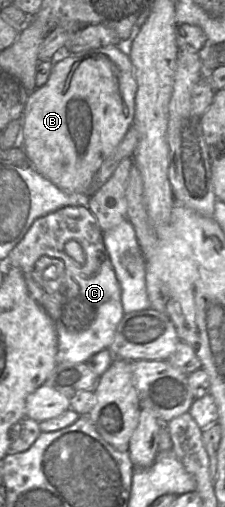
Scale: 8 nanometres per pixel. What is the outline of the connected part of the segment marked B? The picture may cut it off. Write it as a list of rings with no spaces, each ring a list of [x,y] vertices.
[[[106,46],[72,54],[52,67],[47,82],[29,93],[23,112],[21,146],[29,163],[70,193],[85,193],[92,177],[119,145],[135,117],[137,81],[126,47]]]

